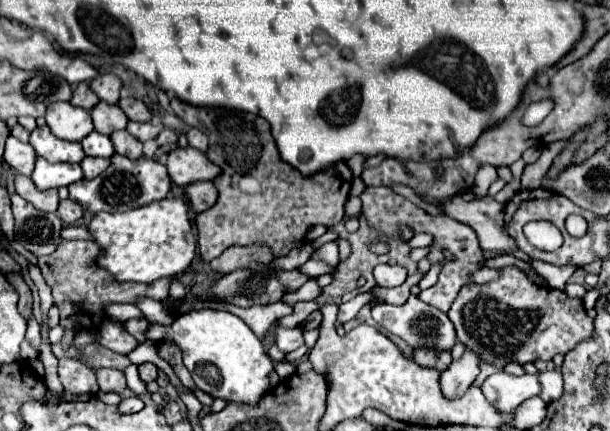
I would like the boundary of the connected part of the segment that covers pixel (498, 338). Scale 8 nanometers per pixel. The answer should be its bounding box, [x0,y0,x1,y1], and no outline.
[448,266,594,370]

